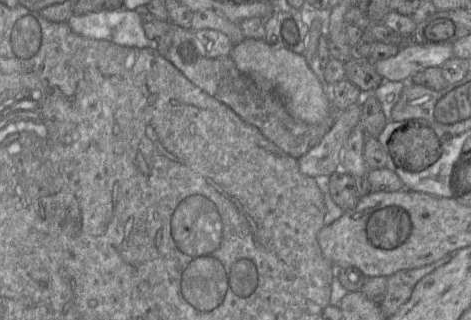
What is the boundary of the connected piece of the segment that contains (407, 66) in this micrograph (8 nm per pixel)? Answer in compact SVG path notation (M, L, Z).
M409 43L401 47L397 55L374 62L383 81L408 82L417 72L429 67L441 67L453 57L451 43L417 45Z

